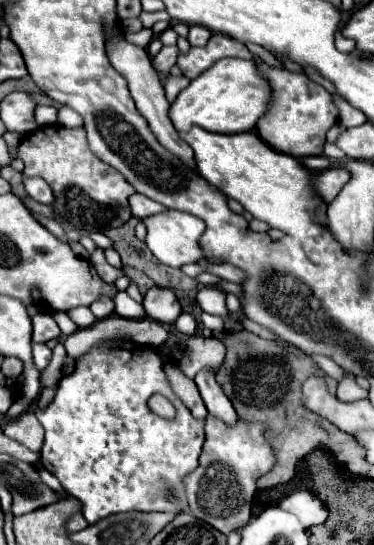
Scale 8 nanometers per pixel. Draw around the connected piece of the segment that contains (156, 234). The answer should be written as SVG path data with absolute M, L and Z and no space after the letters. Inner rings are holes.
M168 210L164 214L144 218L142 222L148 228L146 246L162 264L166 264L170 268L182 268L184 264L194 264L194 262L200 262L202 258L206 258L202 246L200 246L200 236L204 232L204 222L200 222L200 218L194 218L192 214Z

